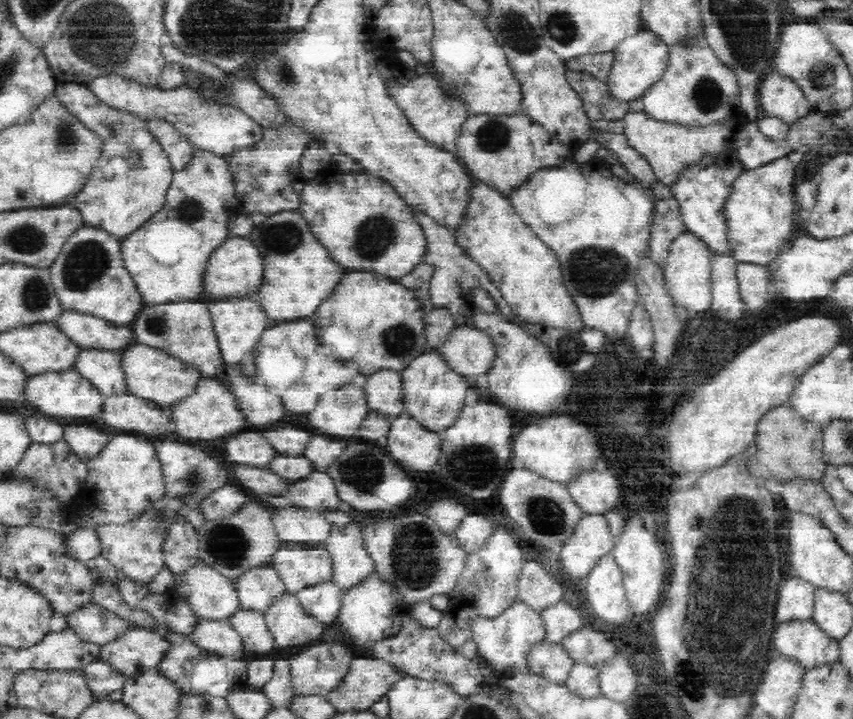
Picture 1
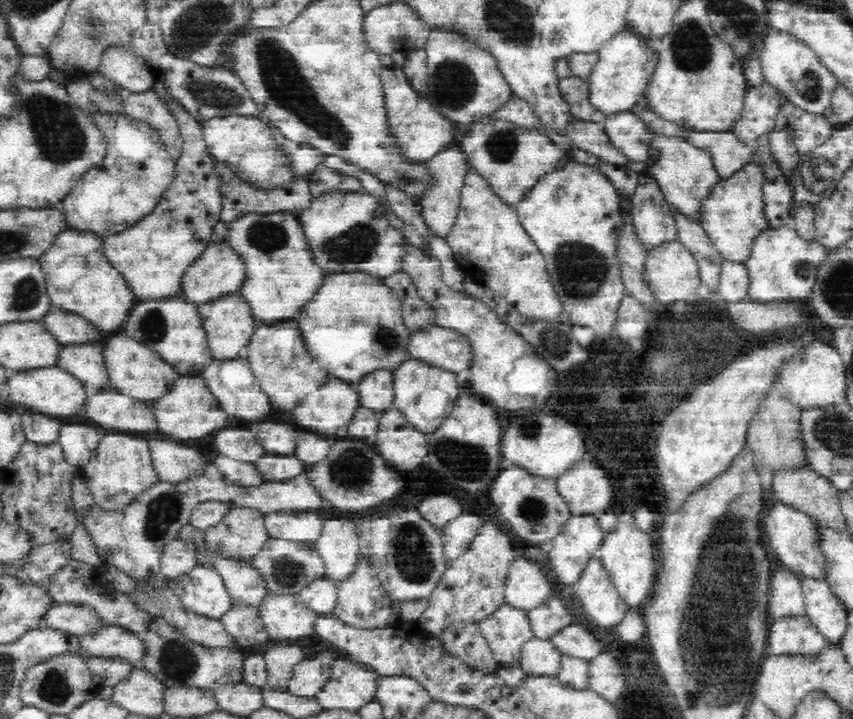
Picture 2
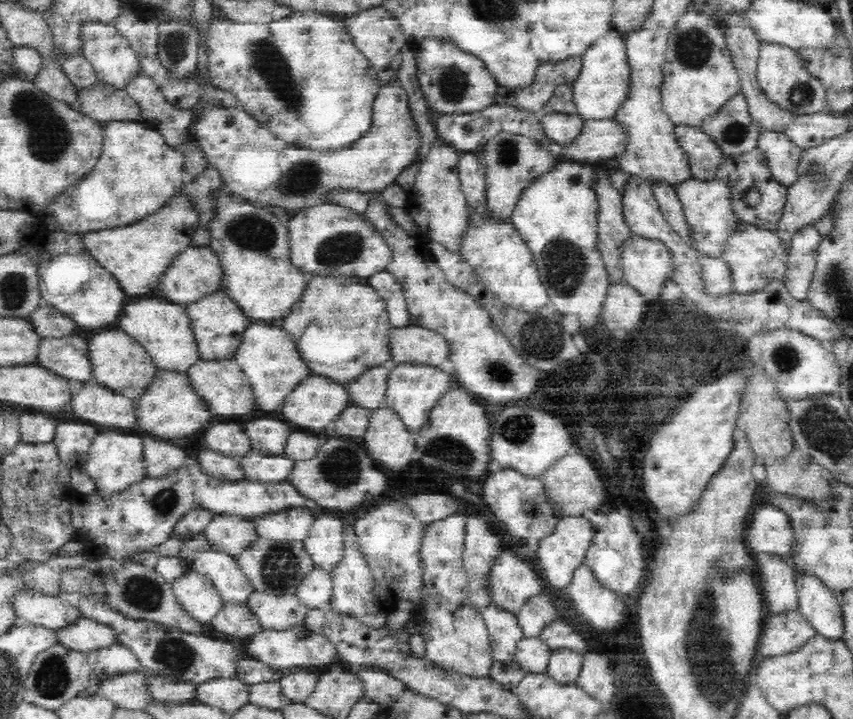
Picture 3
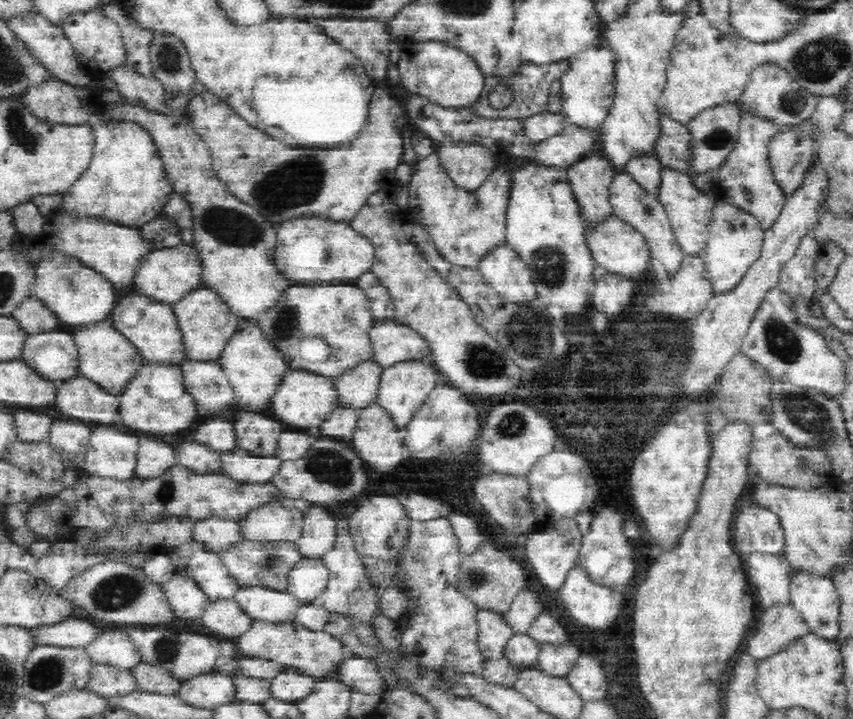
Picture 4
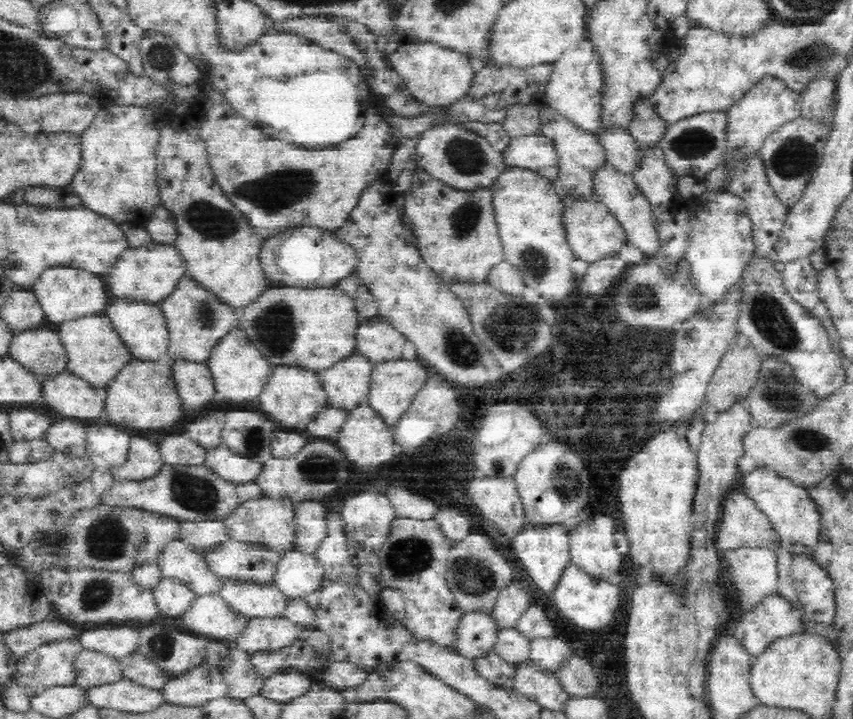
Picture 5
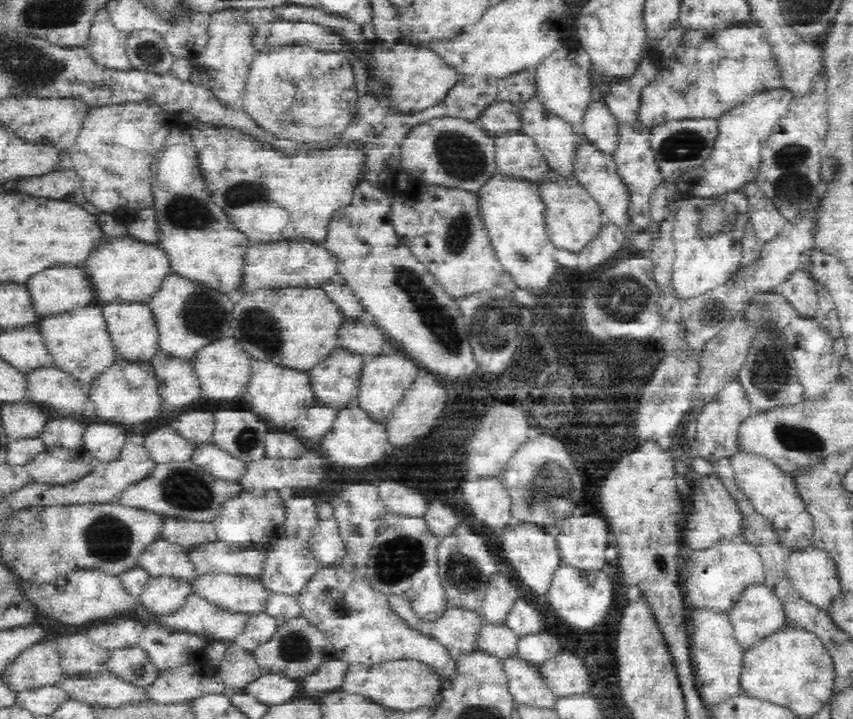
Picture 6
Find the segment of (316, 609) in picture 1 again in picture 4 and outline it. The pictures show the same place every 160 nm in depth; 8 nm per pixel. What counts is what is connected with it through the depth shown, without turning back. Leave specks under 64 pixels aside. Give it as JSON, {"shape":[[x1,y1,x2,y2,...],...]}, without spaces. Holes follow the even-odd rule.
{"shape":[[300,557,287,570,285,591,301,603,315,603,326,588,328,577,328,569,321,557]]}

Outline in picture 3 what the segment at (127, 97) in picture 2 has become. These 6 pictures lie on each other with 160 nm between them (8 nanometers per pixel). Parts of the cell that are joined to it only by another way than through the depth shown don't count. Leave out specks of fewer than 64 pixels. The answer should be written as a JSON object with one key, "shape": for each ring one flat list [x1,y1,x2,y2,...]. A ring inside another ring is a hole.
{"shape":[[135,74,125,82,123,89,142,107,144,119,170,127,165,131,169,145,174,146,181,139,181,134,189,130,193,111,170,104,150,76]]}

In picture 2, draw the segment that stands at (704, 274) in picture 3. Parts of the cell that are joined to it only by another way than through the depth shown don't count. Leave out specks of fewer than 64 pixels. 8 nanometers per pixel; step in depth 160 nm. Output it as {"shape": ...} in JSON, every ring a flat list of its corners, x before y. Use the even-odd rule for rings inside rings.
{"shape":[[722,259,720,266,716,288,719,295,730,301,746,297,747,269,741,261]]}

